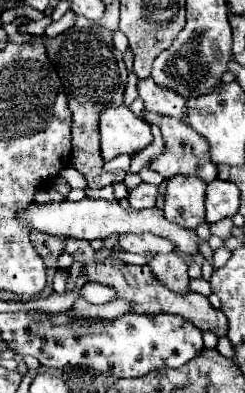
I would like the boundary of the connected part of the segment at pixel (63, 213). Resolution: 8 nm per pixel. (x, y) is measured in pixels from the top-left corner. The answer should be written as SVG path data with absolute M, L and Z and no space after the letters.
M82 199L82 201L62 201L62 203L48 203L48 205L30 205L28 209L24 209L20 213L20 219L26 219L32 223L34 229L44 231L48 235L68 235L74 239L84 239L84 241L92 241L92 239L106 239L110 235L122 235L122 233L154 233L158 237L170 239L176 249L188 257L198 255L198 247L200 247L200 239L194 231L184 229L176 223L170 223L164 219L164 213L158 209L144 209L144 211L136 211L136 209L124 209L120 207L118 201L104 201L104 199Z

